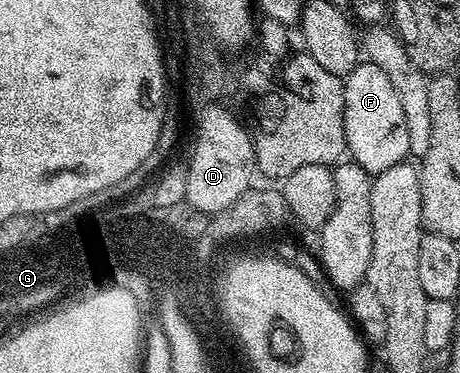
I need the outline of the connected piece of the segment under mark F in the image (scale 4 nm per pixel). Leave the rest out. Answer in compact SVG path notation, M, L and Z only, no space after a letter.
M362 60L353 68L345 82L345 148L348 156L362 165L370 175L387 171L387 167L395 167L400 161L410 156L409 136L407 135L407 119L403 119L403 106L399 104L399 95L395 95L395 87L391 87L391 79L387 79L384 71L379 71L371 62Z

